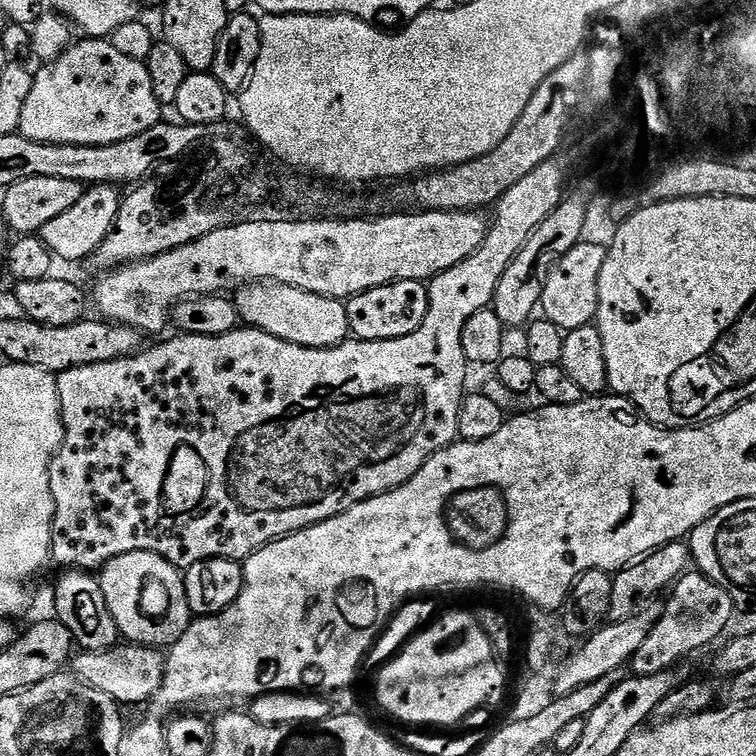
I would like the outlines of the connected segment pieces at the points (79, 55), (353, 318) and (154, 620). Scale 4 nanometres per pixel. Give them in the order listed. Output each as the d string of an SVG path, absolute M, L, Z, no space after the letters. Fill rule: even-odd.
M80 38L67 48L57 60L47 61L41 72L32 78L30 98L22 109L19 135L43 144L77 144L78 146L102 146L134 138L155 124L161 123L162 106L154 94L148 65L143 60L126 58L126 54L114 50L111 39Z
M395 280L386 286L374 286L374 290L366 290L362 294L352 297L348 305L348 331L357 340L366 342L386 342L406 338L406 334L414 334L418 326L426 318L428 309L428 284L423 280Z
M153 552L122 554L104 565L98 579L102 594L106 598L106 606L116 623L117 633L125 641L164 650L175 644L178 638L182 638L182 634L194 619L190 606L186 602L186 586L181 569L175 568L171 562L158 554Z

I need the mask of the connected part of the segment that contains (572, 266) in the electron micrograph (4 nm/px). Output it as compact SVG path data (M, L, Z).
M602 243L575 244L566 255L556 263L546 278L546 286L542 290L539 311L543 319L554 322L554 326L563 328L565 333L578 330L582 326L592 324L598 310L598 278L602 274L602 262L606 262L607 247Z

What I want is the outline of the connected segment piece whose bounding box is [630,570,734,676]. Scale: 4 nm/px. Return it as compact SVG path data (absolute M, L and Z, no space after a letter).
M698 570L685 571L672 585L668 598L664 604L664 613L655 617L646 640L632 656L630 668L635 675L649 676L664 672L667 668L679 665L683 656L688 656L707 644L715 645L725 635L724 627L731 622L732 612L734 613L734 605L727 590Z

